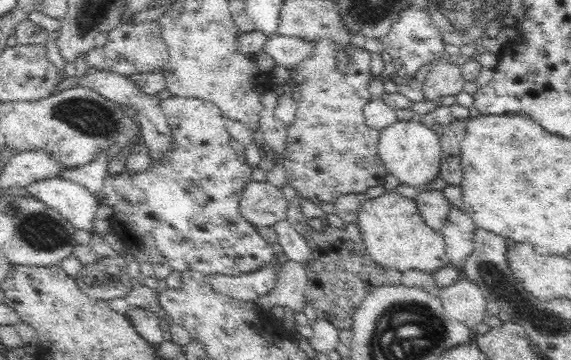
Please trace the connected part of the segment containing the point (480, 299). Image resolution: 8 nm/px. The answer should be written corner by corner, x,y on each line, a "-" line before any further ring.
461,278
456,284
441,289
438,297
446,317
460,321
470,329
484,322
487,298
476,283

